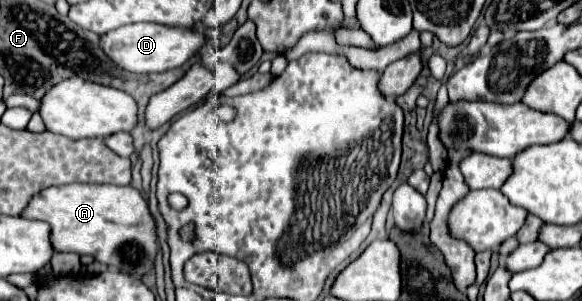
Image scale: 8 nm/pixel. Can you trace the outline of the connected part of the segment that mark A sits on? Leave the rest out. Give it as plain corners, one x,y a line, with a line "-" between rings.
70,183
48,187
32,197
22,217
50,223
56,251
90,255
108,265
112,271
122,271
140,279
154,271
154,261
160,251
156,219
152,217
142,193
132,185
118,187

